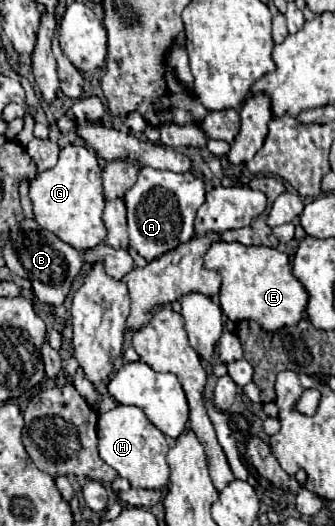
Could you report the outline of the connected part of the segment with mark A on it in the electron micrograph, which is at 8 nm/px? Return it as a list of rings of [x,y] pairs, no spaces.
[[[141,168],[135,186],[125,194],[129,242],[131,248],[147,262],[171,252],[183,242],[193,238],[193,222],[199,206],[205,202],[203,180],[191,172],[175,174],[169,170]]]

